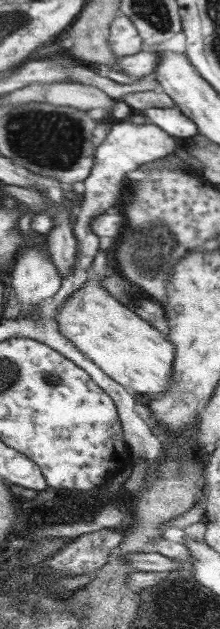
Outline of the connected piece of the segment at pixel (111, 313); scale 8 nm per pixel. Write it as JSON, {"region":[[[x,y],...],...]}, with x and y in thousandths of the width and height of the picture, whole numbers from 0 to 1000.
{"region":[[[477,385],[432,402],[414,418],[423,444],[386,448],[259,491],[250,512],[264,528],[300,536],[386,568],[400,568],[468,593],[600,625],[677,631],[741,628],[777,618],[786,593],[786,544],[732,539],[723,525],[659,507],[641,507],[605,493],[573,488],[486,466],[450,447],[477,440],[477,399],[495,396]]]}

